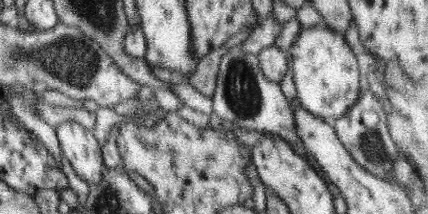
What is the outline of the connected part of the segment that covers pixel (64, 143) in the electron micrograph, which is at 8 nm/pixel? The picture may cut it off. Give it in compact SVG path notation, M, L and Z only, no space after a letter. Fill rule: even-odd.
M65 121L56 128L61 153L74 168L76 175L90 187L102 182L105 171L102 148L92 130L75 121Z

